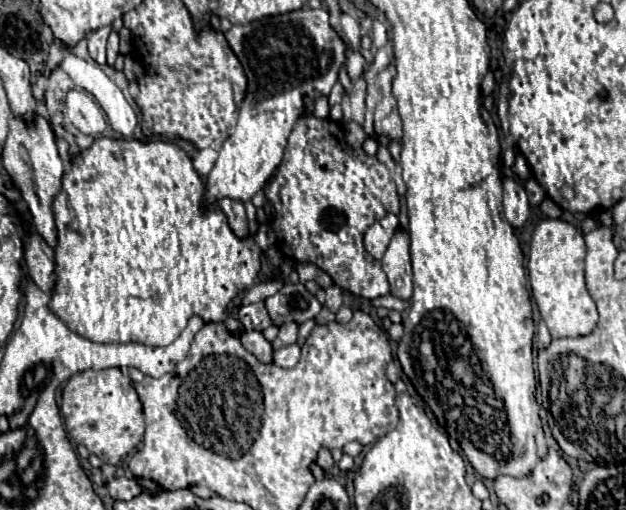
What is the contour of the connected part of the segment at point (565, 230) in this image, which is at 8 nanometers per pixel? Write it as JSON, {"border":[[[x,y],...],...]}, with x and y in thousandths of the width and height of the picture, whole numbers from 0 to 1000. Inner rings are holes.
{"border":[[[869,427],[850,457],[842,531],[848,575],[883,665],[938,657],[950,645],[957,618],[935,559],[935,473],[928,453],[899,429]]]}

